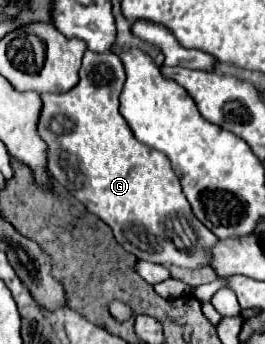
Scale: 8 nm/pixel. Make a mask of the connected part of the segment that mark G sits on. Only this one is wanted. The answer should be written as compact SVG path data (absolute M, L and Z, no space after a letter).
M85 52L85 58L83 58L83 66L79 70L79 84L69 90L69 92L63 92L63 94L41 94L41 100L43 100L43 112L41 112L41 118L39 118L39 134L43 136L43 140L49 144L49 168L51 168L51 174L53 178L71 194L75 196L91 214L95 214L97 218L101 218L103 222L107 222L113 230L113 236L115 240L127 250L131 252L133 256L137 256L139 260L147 260L147 262L155 262L155 264L175 264L175 266L181 266L181 268L205 268L211 260L211 248L217 244L217 238L211 230L207 230L199 220L197 216L191 212L191 206L181 190L181 184L179 184L179 178L175 176L173 168L171 168L171 162L169 158L163 154L163 152L157 152L157 150L151 150L147 146L143 146L141 142L135 140L129 124L125 122L125 118L119 114L119 96L121 96L121 90L123 90L123 84L125 84L125 68L123 68L123 62L117 54L95 54L95 52Z

